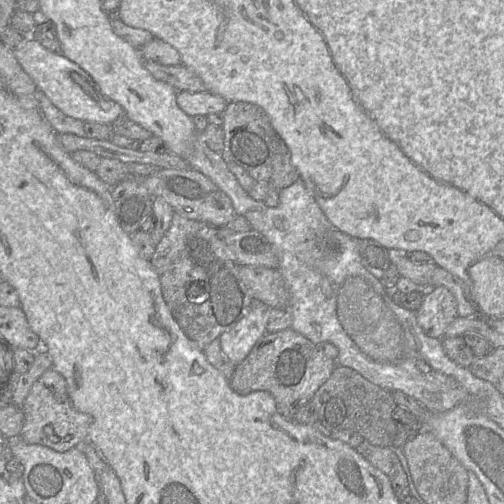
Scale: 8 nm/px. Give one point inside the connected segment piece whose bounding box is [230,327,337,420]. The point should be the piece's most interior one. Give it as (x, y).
(289, 366)

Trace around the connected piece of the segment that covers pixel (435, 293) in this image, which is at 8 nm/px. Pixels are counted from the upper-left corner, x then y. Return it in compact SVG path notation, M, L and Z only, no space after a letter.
M444 286L427 289L416 312L417 323L423 332L429 337L440 339L444 339L447 327L457 317L457 300Z

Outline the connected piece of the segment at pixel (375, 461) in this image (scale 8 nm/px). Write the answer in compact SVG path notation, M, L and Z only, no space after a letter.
M364 439L355 450L389 478L398 501L410 495L406 474L393 447L375 446Z

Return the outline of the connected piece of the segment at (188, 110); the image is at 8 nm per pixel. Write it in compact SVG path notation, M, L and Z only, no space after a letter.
M178 91L176 101L179 108L190 117L223 112L228 103L223 97L208 91Z

